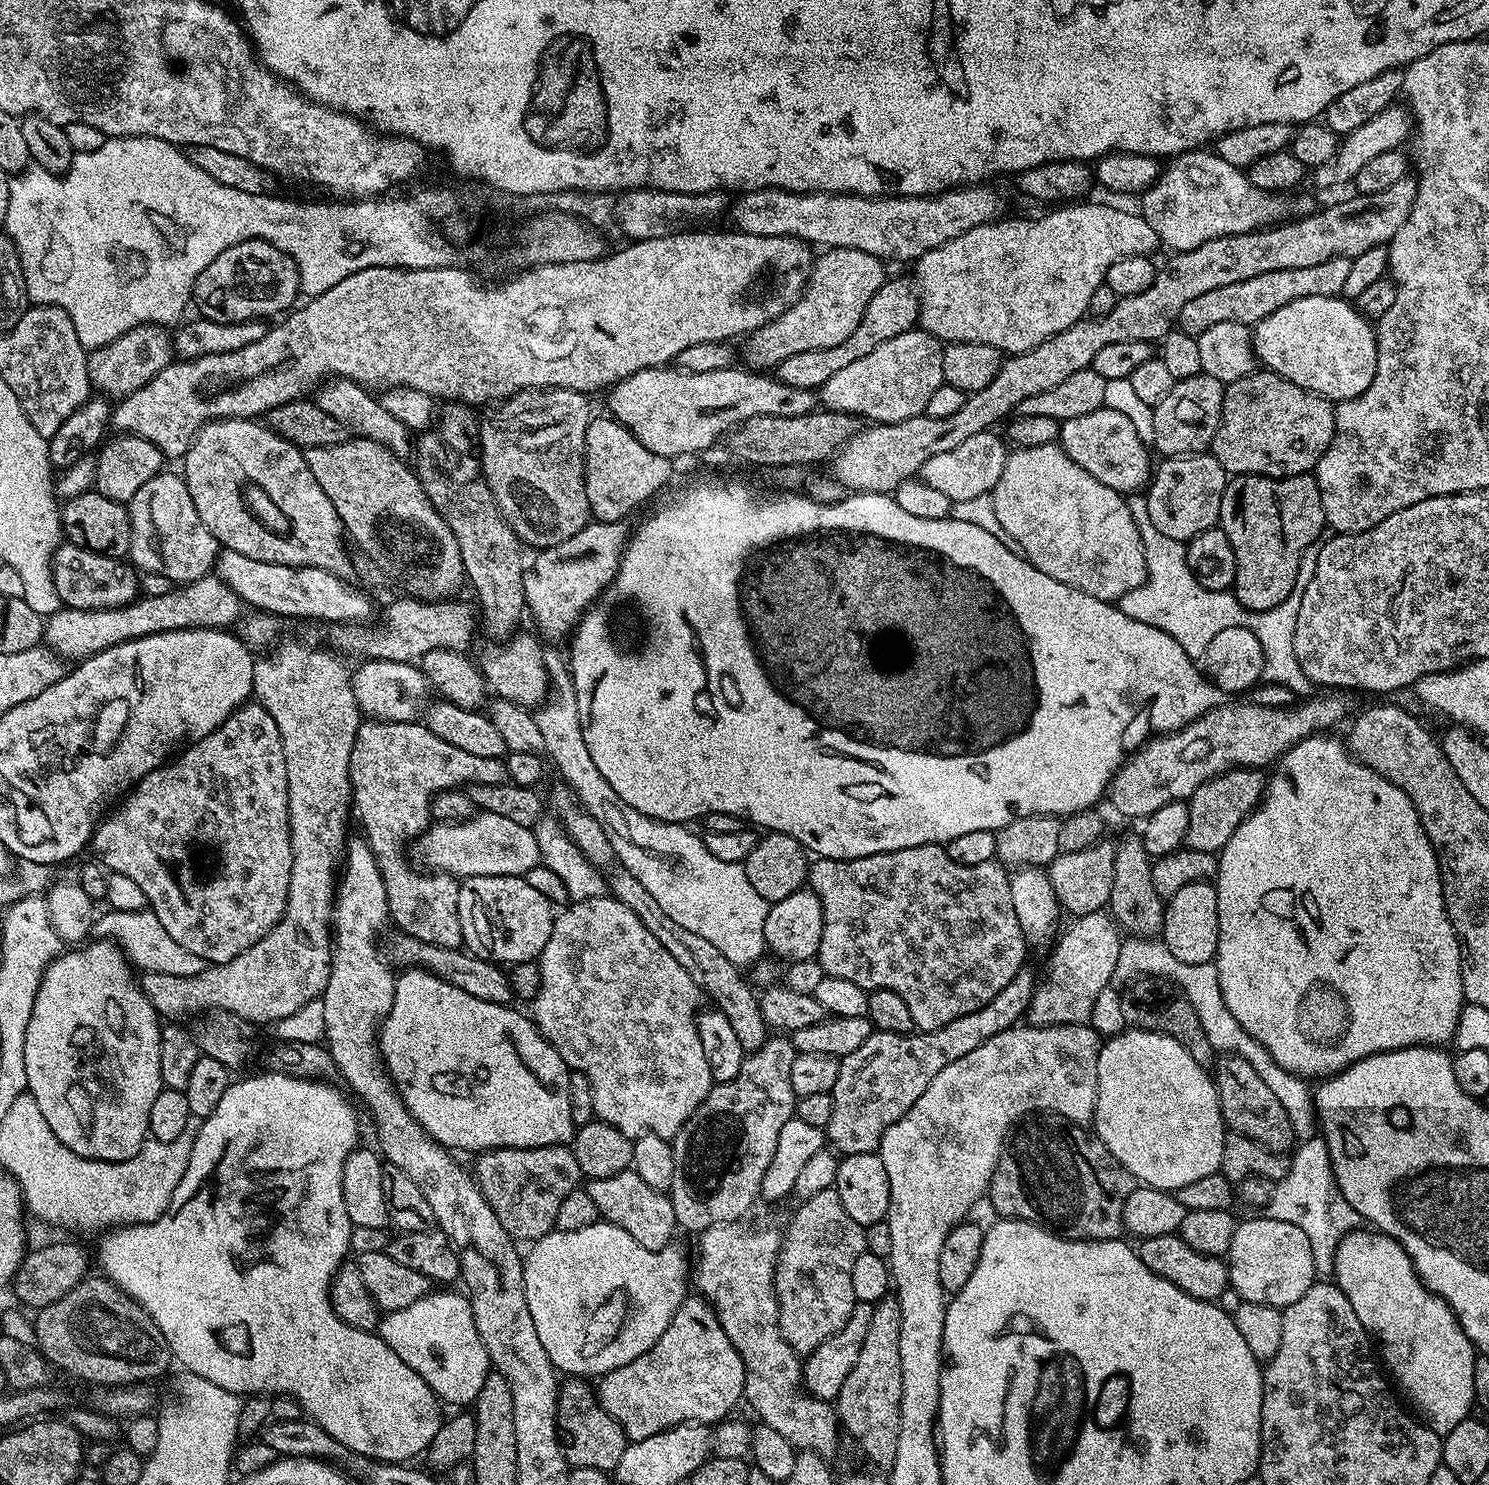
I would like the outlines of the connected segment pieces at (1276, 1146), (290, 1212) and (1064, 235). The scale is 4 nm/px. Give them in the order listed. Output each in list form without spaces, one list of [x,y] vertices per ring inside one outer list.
[[[1235,1054],[1217,1055],[1214,1079],[1216,1091],[1220,1093],[1220,1112],[1231,1131],[1242,1134],[1277,1154],[1284,1154],[1284,1151],[1287,1153],[1293,1147],[1290,1118],[1286,1118],[1286,1110],[1282,1110],[1282,1102],[1278,1102],[1274,1094],[1270,1094],[1266,1082],[1258,1078],[1256,1071],[1244,1058],[1238,1058]]]
[[[267,1070],[261,1072],[261,1076],[248,1076],[237,1084],[236,1081],[229,1083],[226,1094],[222,1094],[222,1102],[218,1102],[212,1113],[199,1121],[188,1169],[182,1182],[178,1182],[178,1190],[174,1190],[174,1198],[170,1198],[170,1206],[164,1213],[149,1224],[116,1226],[101,1235],[104,1237],[100,1240],[99,1271],[148,1313],[148,1317],[162,1330],[175,1363],[180,1363],[181,1369],[206,1378],[206,1382],[214,1382],[214,1386],[222,1386],[222,1390],[237,1394],[292,1396],[299,1400],[301,1409],[311,1419],[321,1424],[351,1452],[371,1456],[373,1460],[415,1461],[412,1459],[419,1452],[420,1455],[427,1453],[430,1442],[434,1442],[434,1434],[438,1434],[442,1423],[441,1401],[431,1386],[417,1372],[410,1370],[410,1366],[406,1366],[406,1362],[402,1362],[390,1346],[386,1346],[379,1334],[350,1326],[332,1305],[332,1277],[345,1263],[347,1256],[344,1255],[349,1255],[354,1227],[350,1214],[346,1214],[346,1198],[342,1194],[344,1163],[348,1154],[358,1147],[359,1140],[356,1139],[360,1136],[360,1124],[352,1109],[353,1101],[348,1101],[332,1082],[303,1080]]]
[[[1076,202],[1071,206],[1053,207],[1056,208],[1053,212],[1048,212],[1045,216],[1038,217],[1037,220],[1004,220],[1005,218],[997,218],[991,220],[989,224],[974,226],[970,230],[966,230],[966,234],[958,234],[953,240],[947,240],[942,246],[922,254],[914,264],[914,268],[916,268],[914,284],[920,297],[919,327],[930,334],[934,334],[942,342],[951,342],[953,344],[958,342],[982,342],[986,346],[994,346],[1002,354],[1015,354],[1030,350],[1042,342],[1046,342],[1046,338],[1050,338],[1054,334],[1074,326],[1079,320],[1085,319],[1089,315],[1090,298],[1094,295],[1094,290],[1098,290],[1098,286],[1104,283],[1106,270],[1110,270],[1110,266],[1114,266],[1114,262],[1118,262],[1127,256],[1148,256],[1152,254],[1152,251],[1158,248],[1158,241],[1154,230],[1150,230],[1150,222],[1146,222],[1139,211],[1127,212],[1126,209],[1115,208],[1112,204],[1084,203],[1088,202]]]

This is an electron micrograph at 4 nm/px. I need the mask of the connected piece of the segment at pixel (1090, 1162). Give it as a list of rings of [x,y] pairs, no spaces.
[[[1032,1114],[1008,1129],[986,1196],[992,1199],[997,1217],[1039,1224],[1065,1240],[1119,1240],[1125,1235],[1122,1206],[1137,1187],[1136,1177],[1116,1161],[1091,1131],[1070,1124],[1061,1116]]]

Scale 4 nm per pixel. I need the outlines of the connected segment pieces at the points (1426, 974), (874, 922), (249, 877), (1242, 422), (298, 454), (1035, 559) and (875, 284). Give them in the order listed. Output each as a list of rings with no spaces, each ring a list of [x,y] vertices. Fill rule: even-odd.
[[[1332,734],[1308,736],[1305,740],[1297,742],[1294,747],[1289,748],[1287,752],[1275,761],[1274,769],[1276,768],[1276,773],[1267,777],[1263,800],[1241,822],[1238,830],[1234,830],[1234,834],[1230,834],[1230,842],[1226,842],[1226,846],[1220,849],[1214,877],[1216,897],[1218,898],[1218,950],[1216,951],[1214,963],[1218,970],[1218,986],[1222,988],[1222,1002],[1226,1002],[1226,1010],[1230,1010],[1230,1014],[1234,1016],[1238,1026],[1242,1026],[1242,1030],[1246,1030],[1246,1034],[1250,1034],[1250,1038],[1262,1042],[1262,1046],[1266,1046],[1266,1050],[1270,1050],[1270,1058],[1274,1058],[1274,1062],[1278,1062],[1278,1066],[1282,1066],[1282,1070],[1293,1072],[1295,1076],[1305,1078],[1335,1076],[1343,1068],[1348,1068],[1354,1062],[1358,1062],[1362,1058],[1370,1058],[1379,1052],[1393,1052],[1399,1048],[1447,1045],[1447,1040],[1449,1043],[1456,1035],[1458,1018],[1466,1003],[1464,998],[1464,969],[1466,964],[1462,959],[1462,945],[1444,905],[1444,887],[1440,877],[1440,863],[1436,861],[1436,851],[1422,826],[1420,815],[1414,806],[1414,802],[1410,802],[1410,798],[1406,798],[1406,794],[1402,794],[1402,790],[1398,790],[1398,786],[1394,786],[1394,782],[1382,778],[1382,774],[1378,774],[1374,770],[1370,770],[1366,765],[1361,764],[1348,751],[1343,739],[1335,740],[1334,737],[1328,735]]]
[[[923,844],[893,852],[870,854],[853,860],[817,859],[808,869],[806,884],[816,895],[824,911],[822,942],[815,955],[824,974],[834,978],[846,978],[846,982],[854,982],[854,986],[862,986],[868,992],[877,992],[880,988],[894,990],[894,994],[898,994],[898,998],[906,1002],[912,1023],[921,1032],[938,1030],[947,1023],[954,1022],[955,1019],[986,1006],[999,991],[1009,985],[1019,968],[1026,964],[1026,958],[1024,958],[1026,941],[1018,926],[1018,914],[1014,914],[1014,898],[1010,894],[1010,876],[1005,865],[999,862],[962,866],[962,862],[954,862],[954,858],[950,858],[947,847],[938,844]]]
[[[259,702],[241,704],[226,718],[226,722],[222,722],[222,726],[206,734],[206,738],[189,743],[184,750],[185,752],[177,760],[169,759],[150,774],[143,776],[119,801],[118,807],[109,811],[101,819],[96,825],[96,831],[92,834],[90,848],[91,851],[96,851],[95,859],[109,873],[116,872],[138,882],[138,886],[142,888],[148,900],[148,908],[158,918],[158,922],[166,926],[166,934],[170,934],[170,938],[174,938],[178,946],[186,946],[190,954],[198,954],[198,958],[202,958],[205,962],[225,964],[238,958],[238,954],[246,951],[249,944],[261,940],[283,918],[286,910],[290,890],[290,866],[292,865],[290,830],[288,829],[286,758],[282,754],[282,738],[278,734],[278,726]]]
[[[1253,370],[1248,376],[1238,378],[1233,384],[1227,385],[1224,390],[1224,405],[1222,406],[1222,418],[1216,431],[1216,436],[1212,440],[1210,449],[1211,455],[1218,458],[1218,462],[1229,474],[1238,476],[1302,476],[1311,473],[1316,467],[1316,463],[1322,458],[1322,454],[1330,446],[1334,438],[1336,429],[1336,409],[1333,401],[1327,400],[1325,396],[1318,395],[1317,392],[1307,392],[1306,389],[1298,387],[1294,382],[1290,382],[1285,376],[1279,376],[1277,372],[1267,370]]]
[[[252,418],[211,421],[193,438],[188,453],[182,457],[182,464],[184,464],[182,475],[190,490],[194,510],[198,510],[202,526],[206,526],[210,534],[214,534],[221,549],[238,550],[238,554],[246,554],[246,558],[255,558],[258,562],[274,562],[295,568],[321,568],[335,576],[351,577],[352,564],[344,553],[346,536],[344,524],[340,521],[338,510],[334,510],[334,502],[330,502],[330,498],[326,498],[325,492],[322,491],[322,486],[318,486],[318,478],[314,478],[310,466],[306,466],[303,451],[288,440],[284,440],[277,432]],[[228,460],[236,464],[237,470],[246,479],[253,480],[276,503],[277,510],[290,523],[297,523],[292,528],[292,536],[279,536],[278,533],[271,532],[258,517],[252,516],[251,510],[244,505],[244,496],[240,493],[231,470],[228,469]]]
[[[1059,443],[1009,451],[1002,476],[990,495],[992,509],[998,522],[1002,522],[1002,530],[1018,542],[1024,559],[1042,570],[1042,574],[1050,574],[1050,578],[1058,578],[1058,582],[1066,586],[1109,602],[1119,602],[1130,590],[1144,584],[1148,576],[1144,547],[1127,499],[1098,482],[1098,478],[1086,474],[1086,470],[1071,460]]]
[[[830,248],[821,251],[808,270],[808,282],[799,300],[795,300],[769,324],[743,337],[743,367],[749,370],[772,370],[790,358],[790,354],[802,354],[802,350],[826,350],[846,342],[846,338],[858,330],[858,322],[862,322],[862,314],[866,314],[870,298],[874,298],[874,294],[878,294],[884,285],[884,268],[885,261],[862,250]]]

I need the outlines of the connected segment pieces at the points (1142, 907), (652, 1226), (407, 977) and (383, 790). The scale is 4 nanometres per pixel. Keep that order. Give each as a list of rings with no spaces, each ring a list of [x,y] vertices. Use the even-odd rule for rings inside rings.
[[[1139,833],[1126,834],[1115,845],[1114,883],[1110,890],[1109,913],[1123,931],[1129,931],[1129,935],[1139,939],[1155,939],[1163,933],[1165,903],[1154,890],[1152,857],[1146,851]]]
[[[629,1170],[610,1178],[588,1180],[586,1187],[594,1206],[598,1206],[601,1217],[607,1223],[626,1230],[626,1234],[630,1234],[634,1242],[646,1246],[646,1250],[661,1252],[673,1243],[672,1235],[678,1232],[678,1225],[671,1195],[646,1186],[646,1182],[642,1182],[636,1172]]]
[[[410,968],[401,971],[396,977],[396,993],[392,1008],[388,1016],[380,1025],[380,1052],[392,1081],[396,1083],[398,1094],[402,1102],[418,1118],[421,1126],[428,1131],[434,1139],[449,1150],[465,1148],[471,1154],[479,1154],[489,1148],[541,1148],[551,1144],[567,1145],[574,1135],[574,1125],[570,1118],[570,1069],[568,1064],[545,1036],[537,1030],[527,1015],[515,1012],[515,1007],[506,1004],[491,1004],[482,1002],[482,998],[474,998],[466,994],[466,990],[458,990],[450,986],[442,978],[425,972],[423,968]]]
[[[368,718],[361,723],[354,738],[350,778],[354,812],[360,815],[363,835],[380,867],[391,923],[422,942],[460,948],[466,940],[464,920],[458,914],[461,881],[447,872],[413,866],[406,849],[429,828],[432,797],[436,793],[460,790],[469,784],[505,783],[508,780],[507,763],[501,758],[466,754],[466,750],[442,742],[442,738],[431,732],[424,722],[407,724]]]

